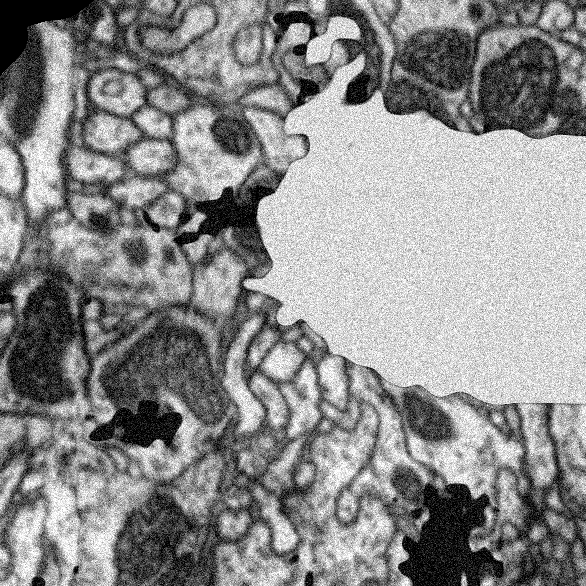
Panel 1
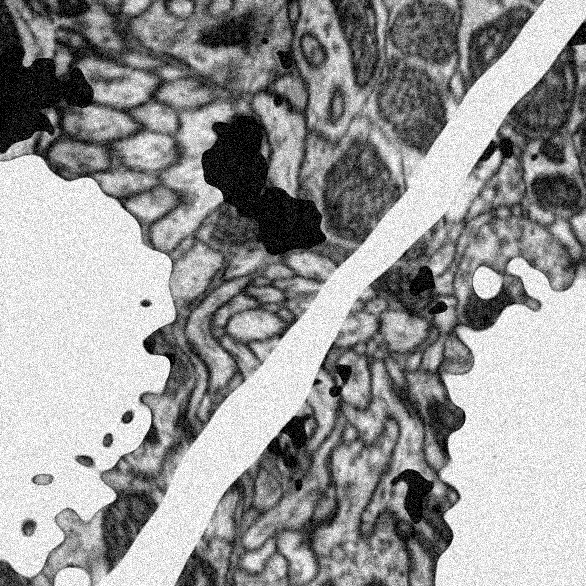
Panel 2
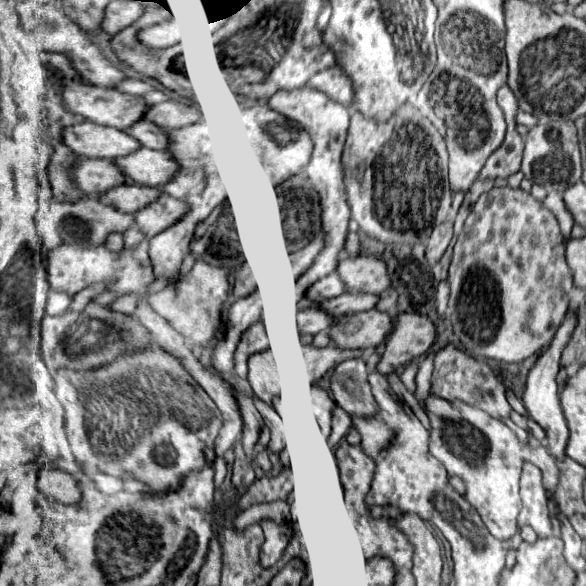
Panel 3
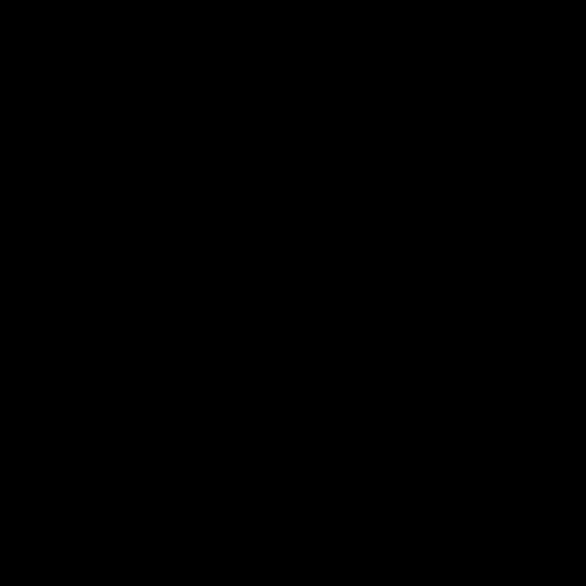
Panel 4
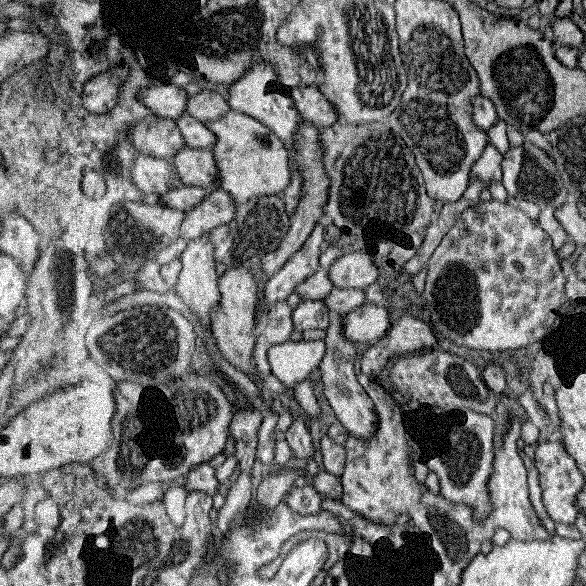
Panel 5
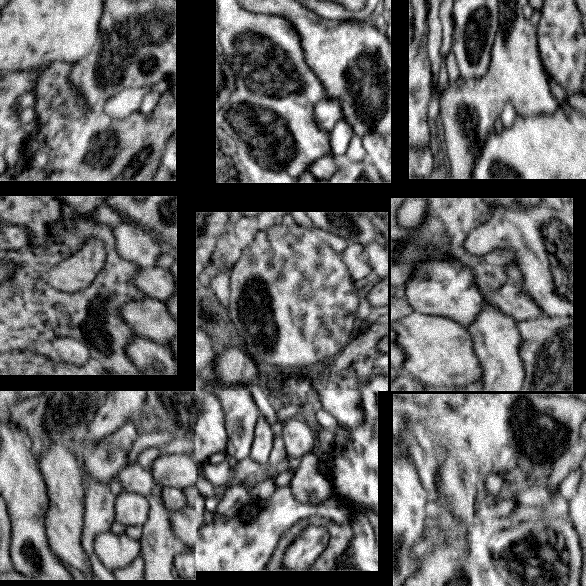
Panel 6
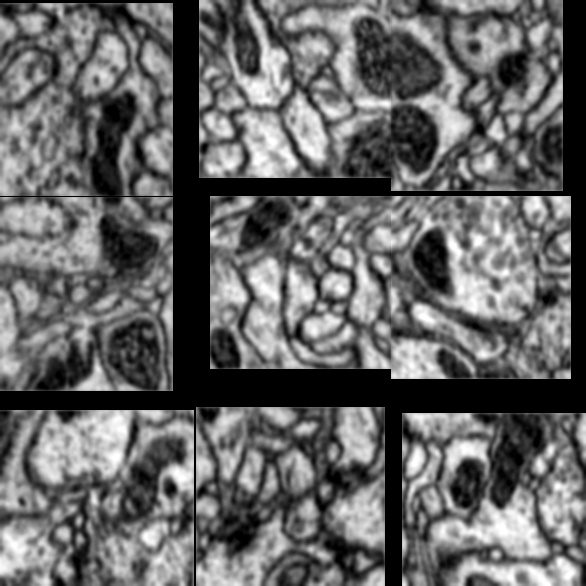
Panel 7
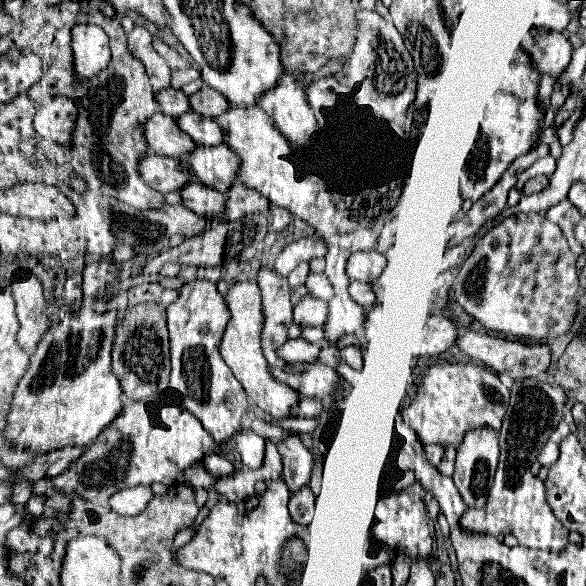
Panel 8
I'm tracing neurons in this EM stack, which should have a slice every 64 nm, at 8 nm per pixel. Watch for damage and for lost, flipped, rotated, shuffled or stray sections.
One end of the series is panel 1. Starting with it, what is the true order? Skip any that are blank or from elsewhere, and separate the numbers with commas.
1, 2, 3, 5, 6, 7, 8

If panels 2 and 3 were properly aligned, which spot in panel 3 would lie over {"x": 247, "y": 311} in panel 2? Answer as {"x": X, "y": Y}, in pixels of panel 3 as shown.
{"x": 261, "y": 353}

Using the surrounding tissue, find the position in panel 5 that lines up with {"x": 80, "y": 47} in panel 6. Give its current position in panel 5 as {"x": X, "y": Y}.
{"x": 99, "y": 447}

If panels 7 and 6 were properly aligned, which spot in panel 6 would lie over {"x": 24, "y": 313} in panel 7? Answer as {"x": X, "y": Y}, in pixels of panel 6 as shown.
{"x": 436, "y": 508}

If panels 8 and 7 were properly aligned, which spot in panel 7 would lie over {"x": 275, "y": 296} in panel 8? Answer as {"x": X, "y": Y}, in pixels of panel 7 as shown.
{"x": 304, "y": 274}

